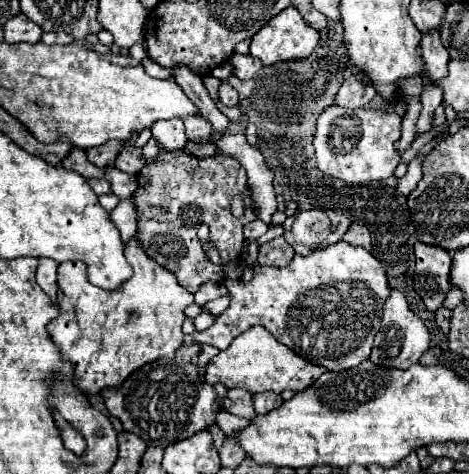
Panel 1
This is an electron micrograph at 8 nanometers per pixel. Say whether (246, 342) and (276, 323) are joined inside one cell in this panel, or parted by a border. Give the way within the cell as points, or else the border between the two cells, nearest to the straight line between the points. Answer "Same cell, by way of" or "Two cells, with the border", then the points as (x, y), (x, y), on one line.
Two cells, with the border (220, 350), (227, 349), (241, 333), (245, 333), (245, 331), (256, 326), (265, 327), (279, 343), (287, 345), (289, 348)

